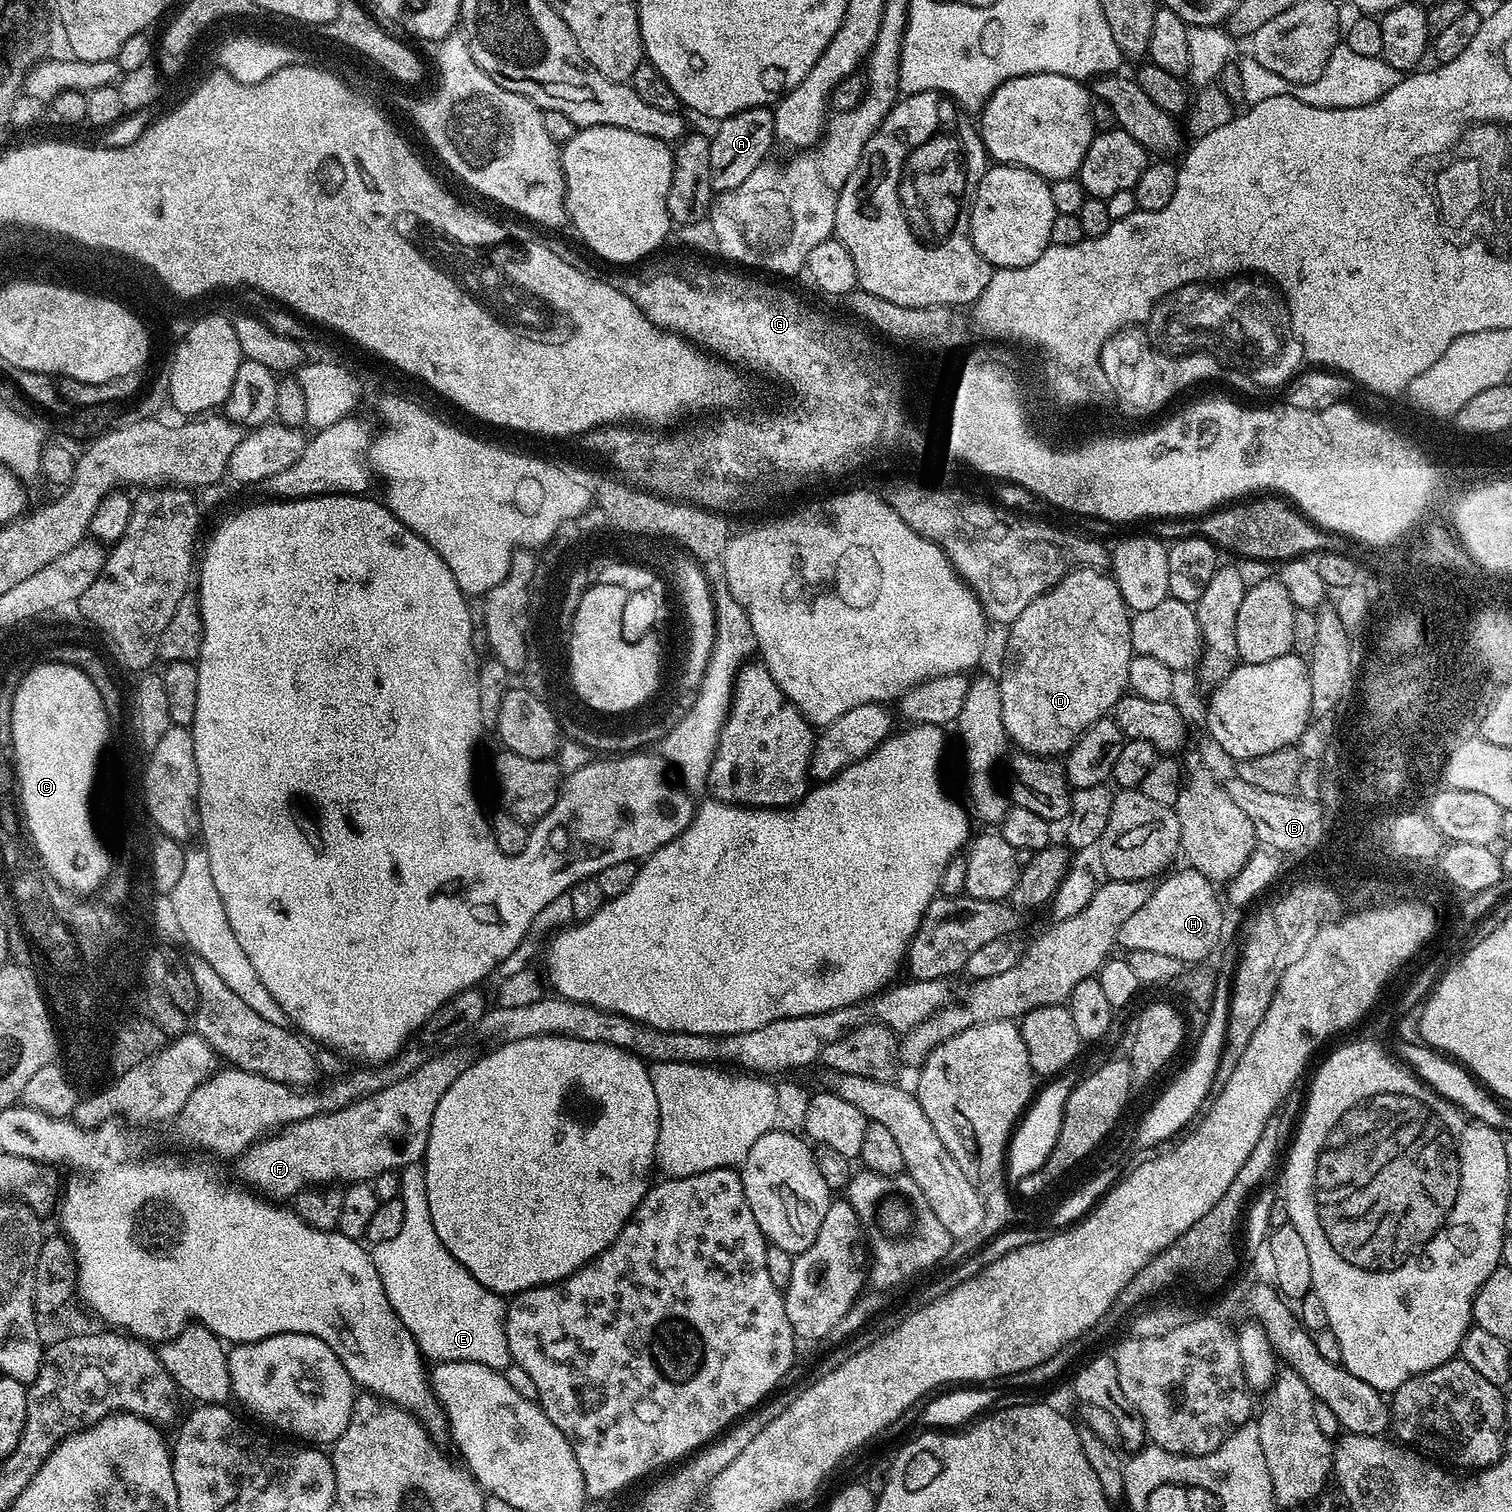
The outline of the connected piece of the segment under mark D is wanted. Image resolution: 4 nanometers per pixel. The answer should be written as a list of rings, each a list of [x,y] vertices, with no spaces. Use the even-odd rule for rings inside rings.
[[[1077,566],[1059,580],[1049,592],[1042,593],[1018,618],[1012,621],[1008,632],[1008,653],[1004,656],[1004,669],[998,675],[1000,693],[1002,694],[1002,722],[1006,726],[1009,741],[1019,751],[1029,752],[1031,756],[1046,756],[1060,758],[1067,754],[1078,742],[1078,738],[1094,722],[1105,719],[1115,709],[1120,697],[1125,695],[1128,688],[1128,671],[1134,655],[1132,651],[1132,616],[1130,609],[1123,600],[1122,594],[1113,577],[1107,571],[1096,566]]]

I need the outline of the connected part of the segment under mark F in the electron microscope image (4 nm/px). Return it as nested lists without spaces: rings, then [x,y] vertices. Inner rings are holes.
[[[440,1052],[437,1056],[429,1055],[422,1062],[422,1066],[418,1066],[418,1070],[406,1074],[406,1078],[402,1078],[402,1082],[394,1082],[390,1086],[386,1086],[382,1090],[378,1090],[374,1094],[364,1097],[362,1100],[354,1100],[350,1106],[346,1106],[342,1110],[320,1112],[314,1118],[306,1118],[302,1122],[287,1124],[287,1126],[281,1128],[279,1132],[273,1132],[271,1136],[265,1136],[264,1139],[257,1140],[255,1144],[249,1146],[248,1149],[246,1149],[246,1151],[235,1161],[236,1172],[241,1176],[239,1179],[243,1181],[249,1189],[255,1190],[257,1193],[263,1194],[265,1197],[271,1198],[273,1201],[284,1202],[287,1201],[287,1196],[288,1199],[295,1197],[296,1193],[304,1188],[313,1186],[332,1186],[337,1182],[344,1186],[359,1184],[361,1182],[371,1182],[375,1180],[378,1174],[382,1174],[383,1172],[395,1172],[406,1167],[407,1164],[415,1164],[423,1161],[424,1151],[428,1145],[428,1135],[430,1134],[430,1122],[434,1122],[434,1110],[438,1110],[438,1102],[442,1102],[442,1094],[446,1094],[446,1090],[450,1090],[450,1086],[454,1086],[454,1082],[458,1082],[458,1078],[468,1068],[469,1063],[470,1056],[467,1056],[464,1052]]]

